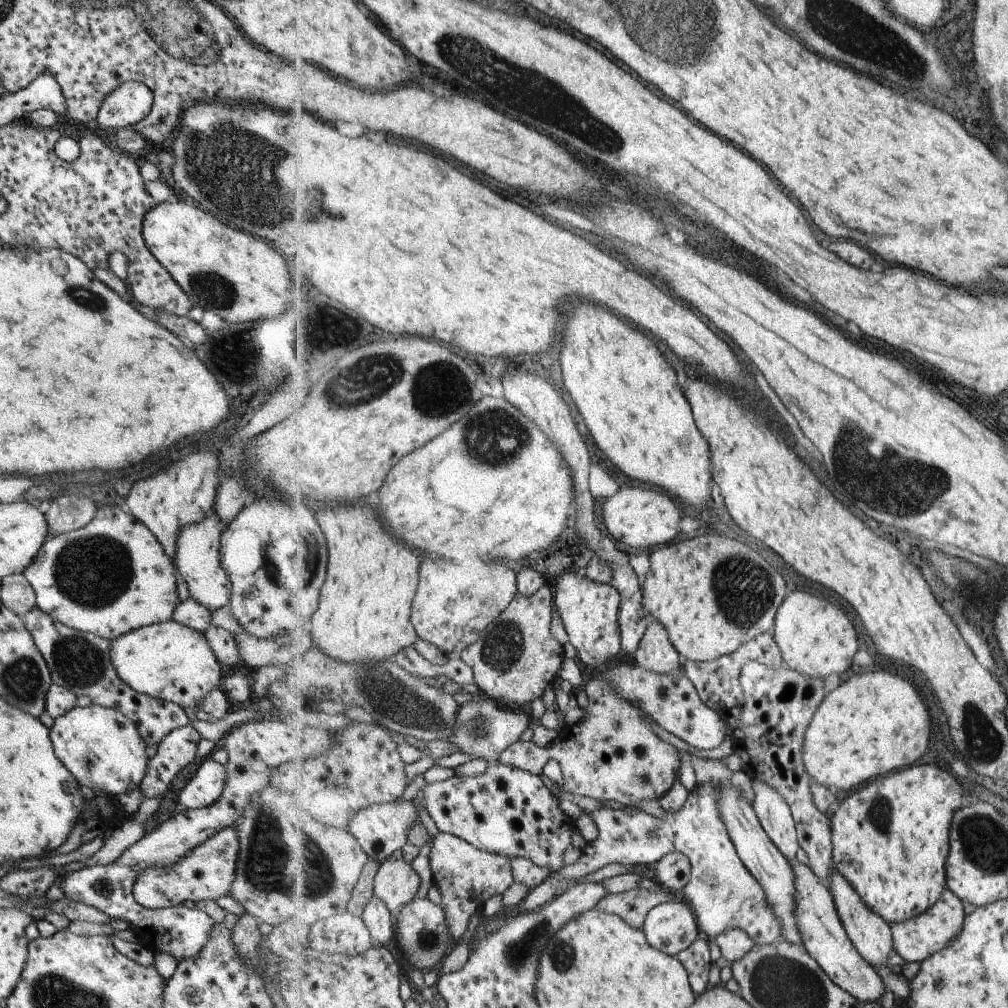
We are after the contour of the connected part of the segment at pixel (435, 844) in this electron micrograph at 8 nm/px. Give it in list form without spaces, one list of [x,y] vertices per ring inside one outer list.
[[[441,830],[430,842],[430,863],[435,886],[439,889],[441,905],[446,912],[448,927],[458,942],[469,928],[469,920],[475,912],[481,912],[485,902],[495,894],[503,894],[514,882],[512,860],[509,857],[490,853],[468,840]]]

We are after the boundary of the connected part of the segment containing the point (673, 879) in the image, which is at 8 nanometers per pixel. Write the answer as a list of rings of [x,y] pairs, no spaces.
[[[675,851],[664,856],[655,865],[655,880],[661,888],[681,894],[692,879],[692,868],[689,856],[684,852]]]

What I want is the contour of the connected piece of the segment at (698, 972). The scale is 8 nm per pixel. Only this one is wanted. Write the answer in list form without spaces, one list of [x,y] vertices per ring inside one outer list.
[[[701,936],[686,951],[681,951],[677,957],[688,970],[688,977],[692,989],[697,996],[703,994],[710,986],[710,972],[714,961],[709,949],[711,941]]]

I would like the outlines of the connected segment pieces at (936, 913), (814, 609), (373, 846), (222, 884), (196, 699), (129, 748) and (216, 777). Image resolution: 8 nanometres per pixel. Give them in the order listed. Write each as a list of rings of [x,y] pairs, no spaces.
[[[947,888],[938,902],[923,914],[891,925],[895,952],[906,962],[919,962],[921,964],[939,951],[943,951],[949,943],[952,943],[953,939],[957,938],[957,935],[964,930],[965,919],[967,919],[967,915],[961,897]]]
[[[797,590],[787,596],[776,614],[774,634],[780,644],[785,665],[803,674],[823,679],[849,670],[859,650],[857,630],[849,616],[829,600],[811,592]]]
[[[412,801],[394,803],[373,803],[359,811],[350,824],[350,831],[371,859],[380,862],[397,855],[400,848],[408,842],[408,832],[413,823],[419,820],[415,804]]]
[[[233,826],[218,830],[213,836],[197,844],[173,864],[148,866],[136,874],[132,886],[132,898],[146,909],[164,909],[183,905],[183,902],[215,900],[226,896],[234,879],[238,840]]]
[[[172,618],[162,623],[153,623],[118,636],[110,642],[110,661],[116,675],[130,689],[153,698],[196,710],[201,699],[212,689],[221,685],[221,668],[213,651],[209,648],[204,633],[197,632]]]
[[[91,703],[85,707],[73,707],[63,716],[58,716],[48,735],[59,762],[73,775],[79,786],[84,785],[99,789],[105,796],[122,795],[132,788],[138,787],[145,774],[147,756],[145,755],[144,740],[141,740],[137,729],[116,709],[105,708]]]
[[[207,756],[201,760],[189,782],[183,786],[178,796],[179,803],[187,810],[209,807],[222,793],[225,779],[224,765]]]

